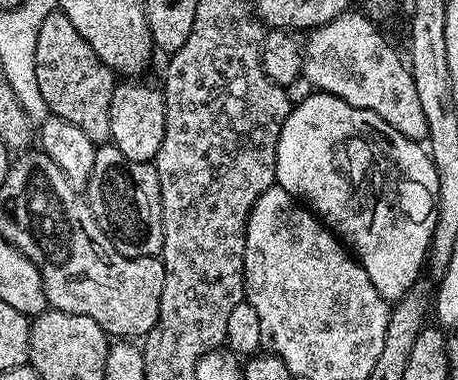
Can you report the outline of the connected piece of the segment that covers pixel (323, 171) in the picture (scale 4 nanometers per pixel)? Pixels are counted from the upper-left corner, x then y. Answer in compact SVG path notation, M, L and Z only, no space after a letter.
M313 92L308 99L295 105L291 109L288 120L284 120L284 128L280 130L280 140L276 144L276 176L274 180L280 188L284 188L284 192L288 192L299 202L309 207L320 219L322 225L331 234L341 239L346 249L357 258L358 263L364 268L364 272L368 272L368 280L372 280L376 292L380 292L380 296L386 302L391 304L399 302L423 277L424 267L427 265L430 253L432 232L436 228L436 220L438 219L438 177L436 176L436 168L429 156L427 147L422 142L414 142L408 136L396 132L396 128L392 128L392 124L380 120L380 116L376 116L376 112L356 108L352 104L340 100L335 94Z

